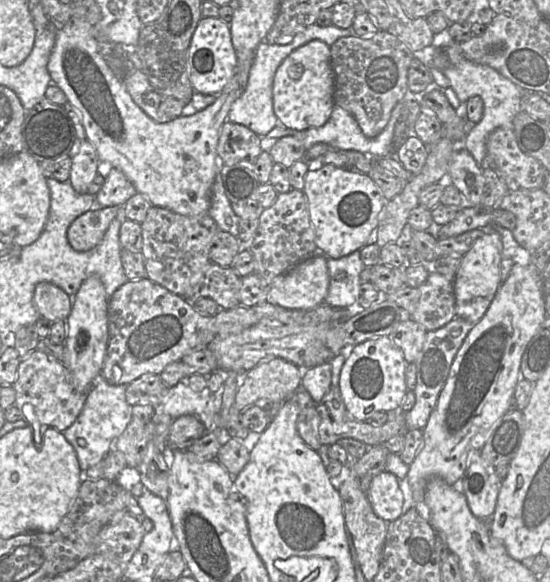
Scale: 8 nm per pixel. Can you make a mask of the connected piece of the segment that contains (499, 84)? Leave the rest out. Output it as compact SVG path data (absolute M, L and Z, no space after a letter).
M435 50L435 52L434 52L434 67L436 67L440 71L442 71L443 74L445 75L445 77L449 80L450 86L454 90L454 92L456 93L460 102L467 103L468 99L471 97L474 97L474 96L479 96L483 101L484 108L483 108L483 116L482 116L481 120L477 124L468 126L467 134L465 135L464 140L461 143L461 145L459 145L462 148L466 149L472 155L472 157L474 158L474 160L478 164L481 164L484 157L487 154L486 142L487 142L489 135L498 128L513 129L513 120L514 120L515 116L521 111L521 99L522 99L523 94L533 94L533 93L525 93L522 89L520 89L518 86L516 86L514 83L512 83L509 79L507 79L506 77L504 77L503 75L501 75L500 73L498 73L496 70L492 69L489 66L474 63L472 61L465 59L464 57L463 57L463 60L460 60L459 62L451 63L443 50Z

